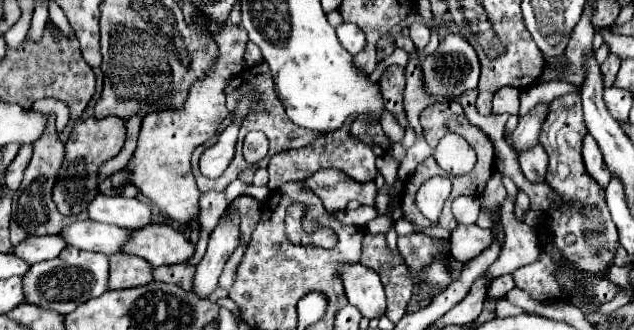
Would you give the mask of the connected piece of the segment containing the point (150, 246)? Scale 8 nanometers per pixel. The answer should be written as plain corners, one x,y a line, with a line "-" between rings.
151,224
135,230
123,252
141,256
153,266
171,266
191,260
195,256
195,244
169,224

